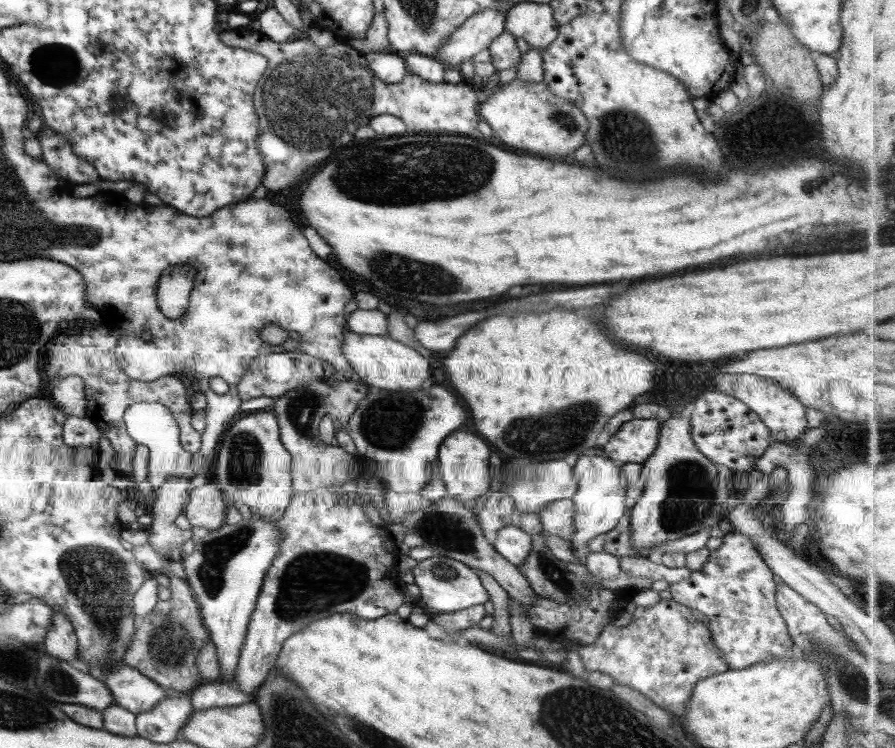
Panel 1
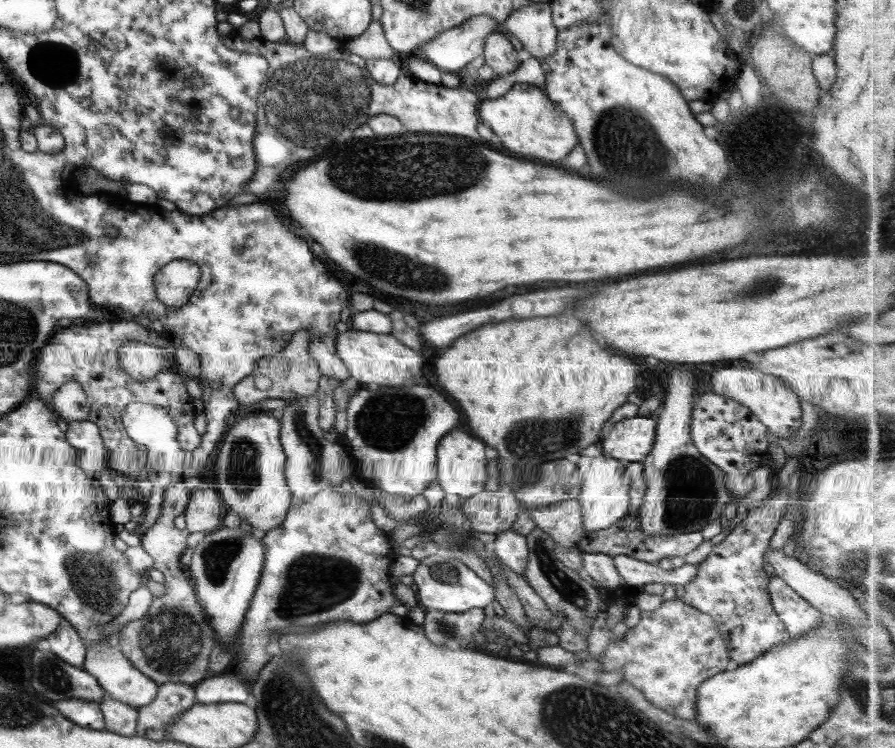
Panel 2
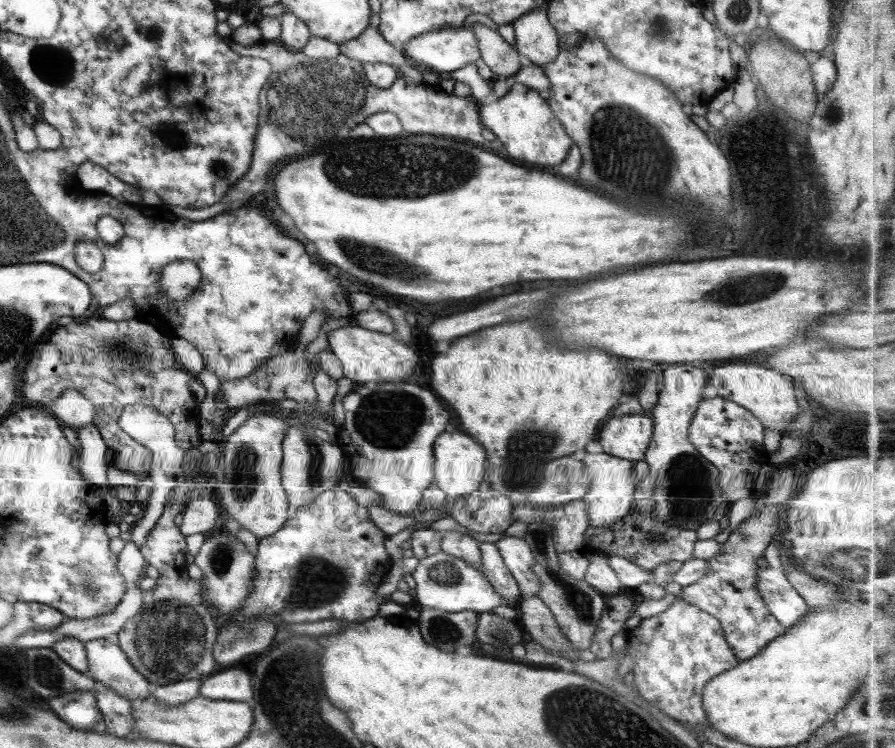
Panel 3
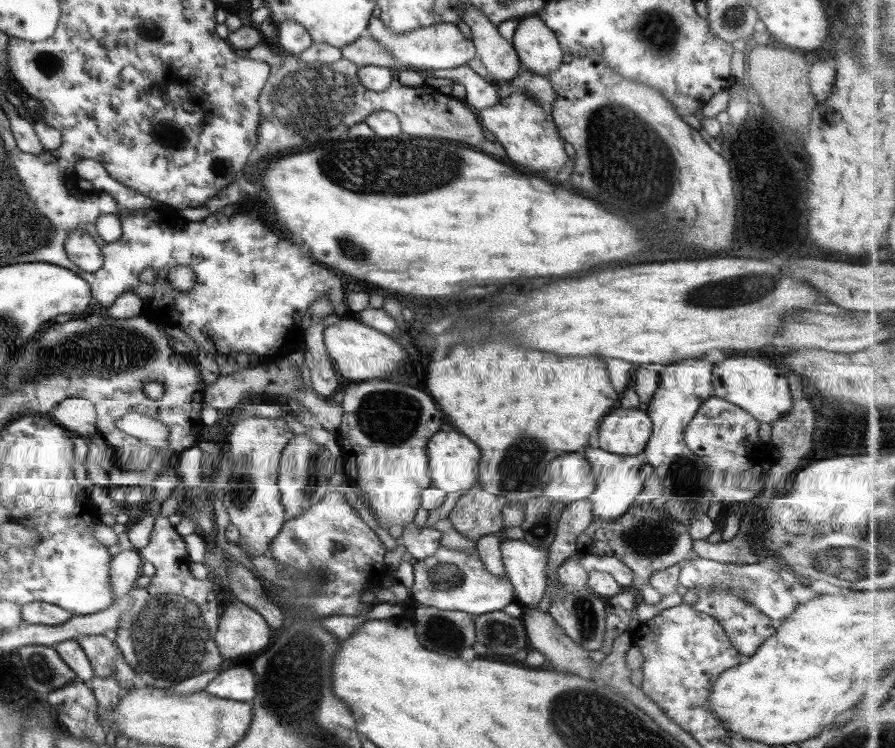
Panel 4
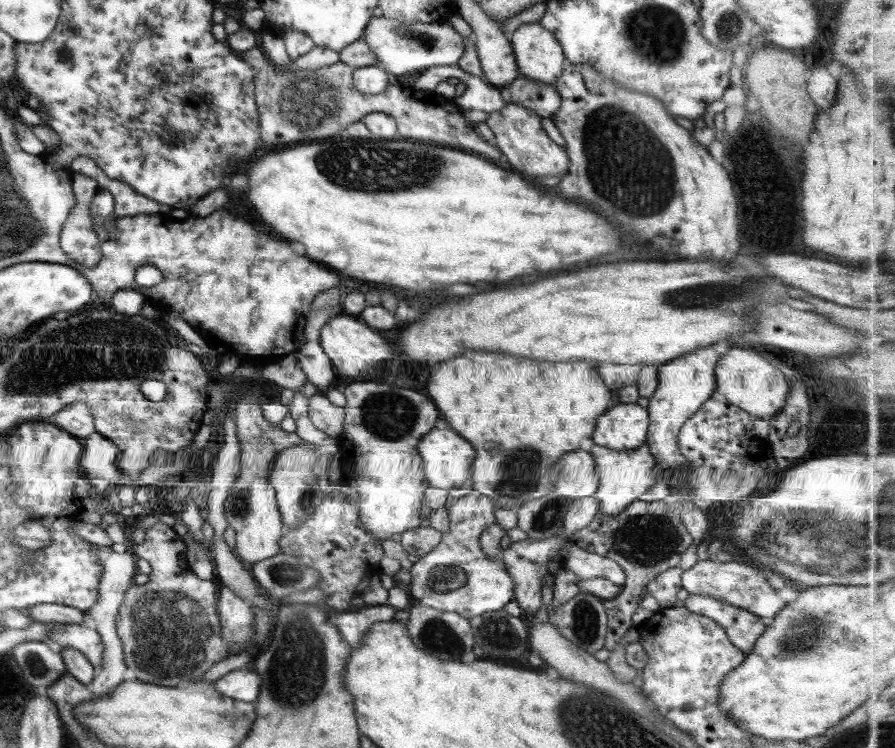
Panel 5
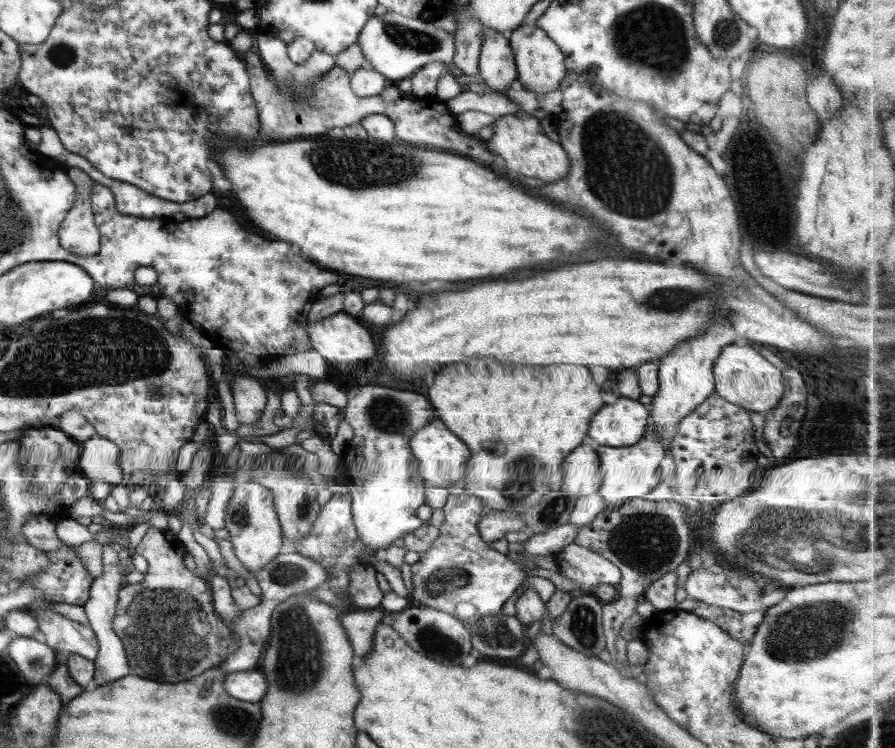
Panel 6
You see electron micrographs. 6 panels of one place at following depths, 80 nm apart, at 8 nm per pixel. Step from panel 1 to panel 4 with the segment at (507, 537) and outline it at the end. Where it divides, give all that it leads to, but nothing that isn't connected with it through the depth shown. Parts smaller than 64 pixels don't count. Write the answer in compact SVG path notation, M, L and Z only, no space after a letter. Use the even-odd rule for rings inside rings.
M522 540L501 543L501 560L513 584L516 602L522 607L537 606L544 596L548 550Z

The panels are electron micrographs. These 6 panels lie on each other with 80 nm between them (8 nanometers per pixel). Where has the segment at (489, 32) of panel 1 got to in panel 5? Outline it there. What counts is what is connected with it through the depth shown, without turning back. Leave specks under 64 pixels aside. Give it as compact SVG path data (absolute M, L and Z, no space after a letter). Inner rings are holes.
M373 17L364 30L362 38L370 52L376 57L377 66L381 67L393 81L400 81L404 75L419 74L419 71L436 67L456 65L463 56L464 39L454 28L445 23L400 24L396 20Z

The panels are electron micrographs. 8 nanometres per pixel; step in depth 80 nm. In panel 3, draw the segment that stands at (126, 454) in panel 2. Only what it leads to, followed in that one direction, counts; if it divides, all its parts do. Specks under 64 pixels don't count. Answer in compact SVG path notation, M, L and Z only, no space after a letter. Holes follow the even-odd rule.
M88 318L88 320L84 320L84 322L72 322L72 324L68 324L66 328L64 326L60 326L60 328L56 328L52 334L48 334L48 338L44 340L44 342L40 342L40 344L36 344L36 348L30 352L30 362L26 364L26 368L24 368L24 374L22 374L22 378L20 378L20 386L19 386L19 396L17 405L15 409L20 406L40 406L42 409L47 409L51 402L54 402L57 398L60 398L61 394L64 394L65 390L69 388L73 388L85 396L92 404L95 406L95 420L93 425L98 428L106 446L110 450L110 466L119 468L120 470L126 470L126 472L131 472L141 476L143 474L148 473L151 469L151 460L153 459L153 454L149 448L138 444L131 436L124 434L123 430L118 426L117 420L121 415L124 407L127 407L130 404L144 404L144 405L152 405L157 409L157 411L162 415L166 416L168 420L171 420L171 423L175 426L175 439L176 444L185 451L190 450L191 448L198 448L200 444L203 442L202 437L200 436L199 431L199 423L201 420L200 413L198 411L198 405L200 402L196 400L196 396L194 396L194 392L190 389L190 380L196 378L190 371L184 370L177 365L176 357L174 351L171 349L171 338L162 334L160 330L152 325L146 324L141 320L136 318L128 321L120 321L114 322L109 320L98 320L98 318ZM142 351L144 362L141 367L137 367L137 353Z

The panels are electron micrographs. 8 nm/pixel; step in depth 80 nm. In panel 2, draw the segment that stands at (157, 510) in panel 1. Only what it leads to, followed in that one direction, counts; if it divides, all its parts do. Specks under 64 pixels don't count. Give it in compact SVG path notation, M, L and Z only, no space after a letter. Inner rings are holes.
M184 483L170 485L164 490L164 499L160 517L152 529L141 535L142 549L152 557L153 568L164 574L165 591L160 596L153 596L148 610L138 618L128 622L117 635L117 647L121 649L124 656L130 660L144 676L158 685L166 683L186 683L198 685L201 681L210 676L208 669L212 649L219 643L216 632L212 630L210 622L206 622L206 615L203 611L199 596L196 594L193 583L188 575L184 574L181 564L182 553L186 550L186 539L189 533L186 530L178 530L174 525L176 517L184 515L190 496Z

